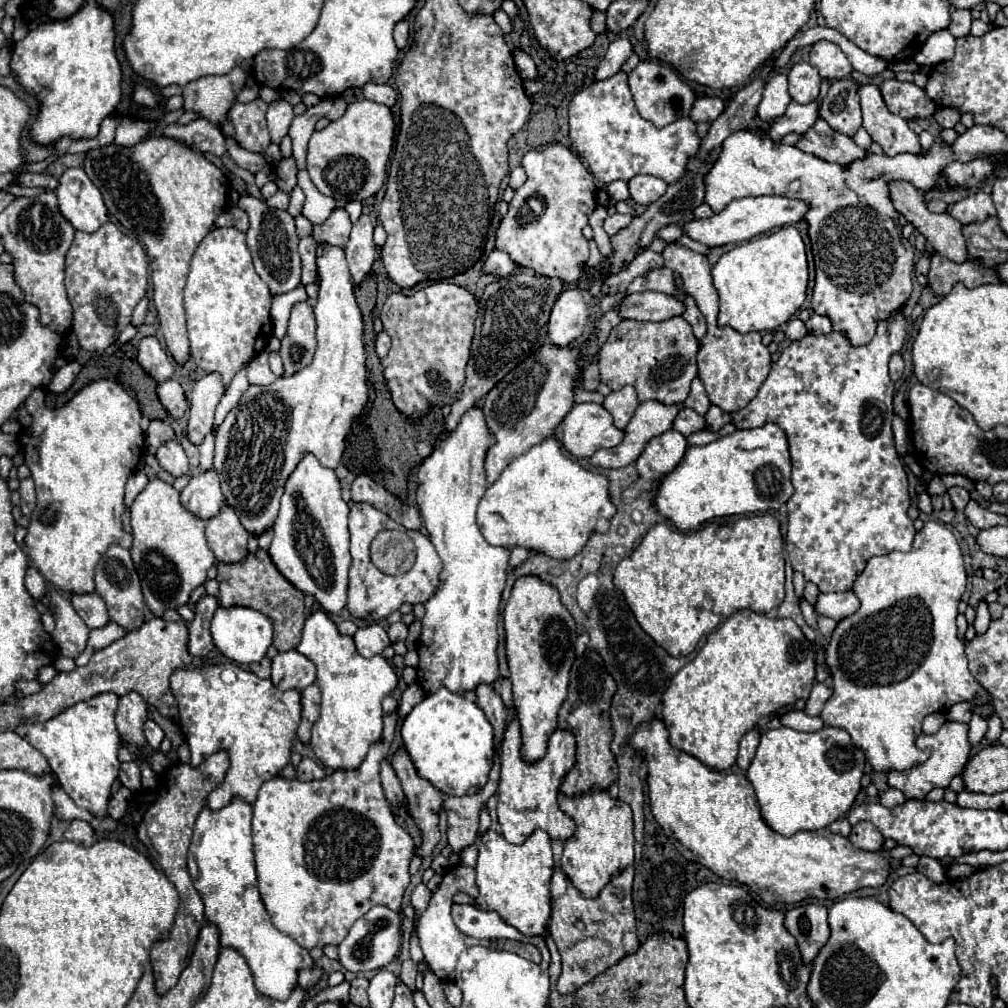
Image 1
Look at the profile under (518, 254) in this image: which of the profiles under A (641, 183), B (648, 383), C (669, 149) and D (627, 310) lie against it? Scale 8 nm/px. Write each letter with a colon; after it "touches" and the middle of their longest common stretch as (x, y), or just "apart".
A: apart
B: apart
C: touches (585, 164)
D: apart

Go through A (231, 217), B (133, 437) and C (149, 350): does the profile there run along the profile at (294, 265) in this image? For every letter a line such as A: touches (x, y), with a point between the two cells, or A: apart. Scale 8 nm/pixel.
A: touches (247, 216)
B: apart
C: apart

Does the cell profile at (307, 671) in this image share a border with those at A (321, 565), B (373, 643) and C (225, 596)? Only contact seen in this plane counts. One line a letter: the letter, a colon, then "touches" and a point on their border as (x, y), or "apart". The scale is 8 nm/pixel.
A: apart
B: apart
C: touches (287, 650)

